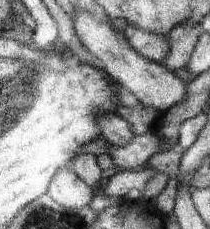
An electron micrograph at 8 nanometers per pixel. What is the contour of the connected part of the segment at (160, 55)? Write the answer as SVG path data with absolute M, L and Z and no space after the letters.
M128 25L123 32L124 37L129 42L129 46L137 54L141 54L141 56L163 65L169 50L171 50L165 36L139 30L137 26L133 25Z

